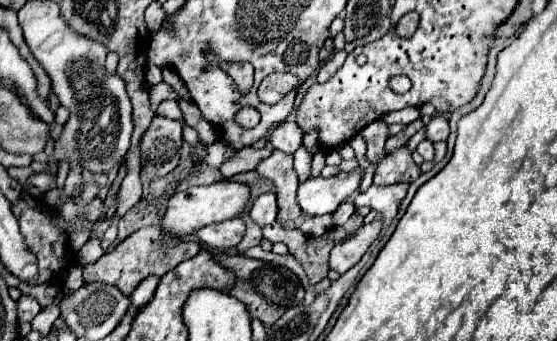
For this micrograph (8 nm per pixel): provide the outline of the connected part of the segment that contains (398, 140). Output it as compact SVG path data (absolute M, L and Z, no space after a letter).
M416 119L416 121L414 121L414 123L410 123L402 133L388 137L388 141L386 141L386 153L392 153L392 151L396 151L398 147L406 145L406 141L408 141L414 133L418 133L422 127L424 127L422 119Z

